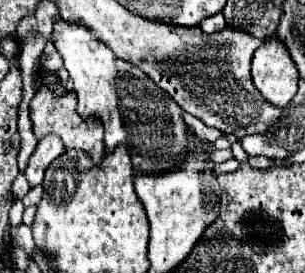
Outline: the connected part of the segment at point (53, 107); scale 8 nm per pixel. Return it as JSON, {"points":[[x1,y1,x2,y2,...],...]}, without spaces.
{"points":[[45,71,39,75,39,81,41,81,41,87,37,89,35,97,31,99,31,121,33,121,33,133,37,139,41,139,43,135,49,135,49,133,57,133,63,143,65,143,65,149,83,149,91,155,93,163,99,165,103,155,105,155,105,145,103,145,103,123,97,119,97,117,87,117,83,119,77,109,75,109,75,93,71,89,65,89,63,95,55,95,53,93,53,87,51,85,57,85,57,87,63,87,63,81,61,77,53,71]]}

